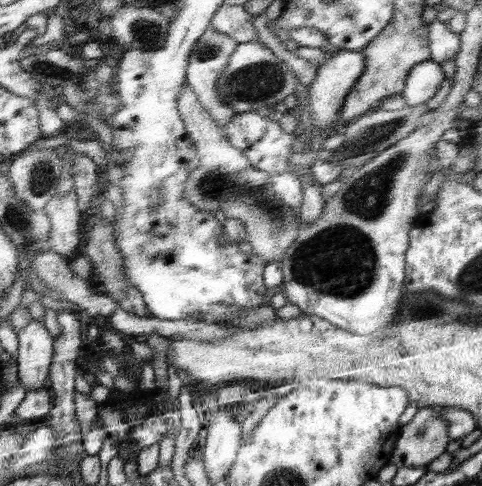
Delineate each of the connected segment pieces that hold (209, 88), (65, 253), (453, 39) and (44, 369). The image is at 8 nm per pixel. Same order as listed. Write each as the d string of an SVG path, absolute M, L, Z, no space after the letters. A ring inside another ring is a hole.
M208 28L199 42L195 44L194 54L190 58L190 66L187 68L187 86L194 89L199 96L199 103L211 113L215 123L219 125L223 132L225 126L233 120L237 112L235 108L232 108L219 97L218 80L219 74L224 73L224 69L230 63L228 58L234 54L237 46L238 42L231 36L226 36L215 28Z
M73 188L68 195L51 200L44 210L51 220L49 250L70 261L80 255L81 221L78 204L79 198Z
M436 19L431 22L428 34L431 39L432 61L443 63L453 60L461 45L459 34L454 33L447 23Z
M32 318L26 328L19 330L19 383L27 392L47 387L49 368L55 355L54 339L44 324Z

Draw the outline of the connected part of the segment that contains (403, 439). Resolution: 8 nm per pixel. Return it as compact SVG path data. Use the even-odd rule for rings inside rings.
M439 408L419 409L414 418L401 428L395 443L391 463L398 469L428 466L446 451L451 440L449 422L440 416Z

